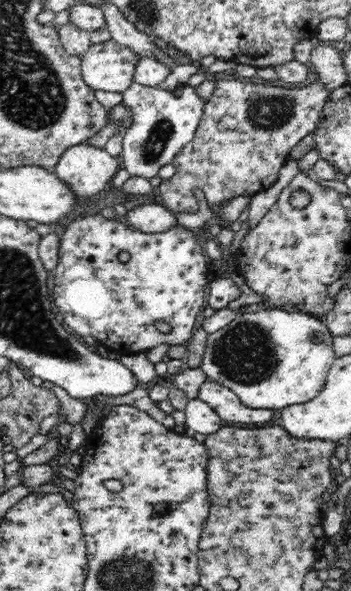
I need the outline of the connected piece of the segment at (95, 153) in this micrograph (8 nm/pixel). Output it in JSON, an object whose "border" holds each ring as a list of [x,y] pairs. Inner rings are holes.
{"border":[[[81,143],[67,149],[53,171],[80,199],[80,205],[85,205],[108,189],[107,184],[119,171],[119,161],[103,148]]]}

